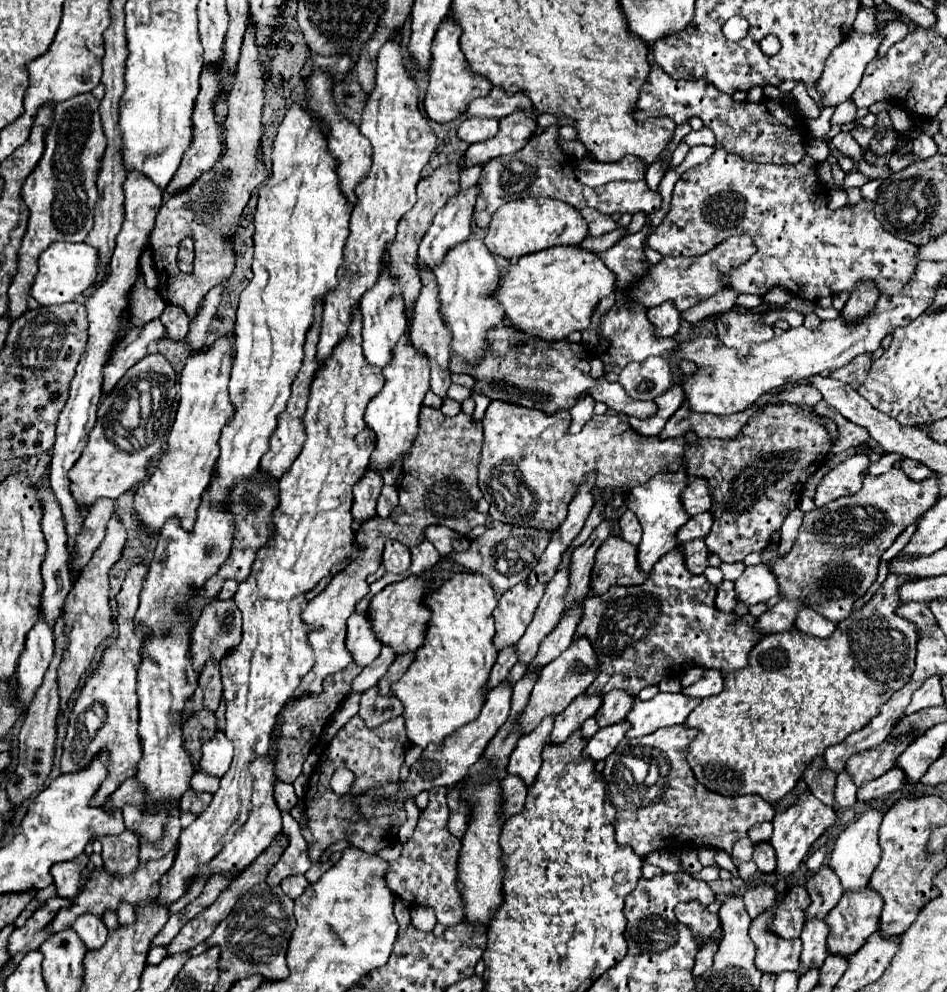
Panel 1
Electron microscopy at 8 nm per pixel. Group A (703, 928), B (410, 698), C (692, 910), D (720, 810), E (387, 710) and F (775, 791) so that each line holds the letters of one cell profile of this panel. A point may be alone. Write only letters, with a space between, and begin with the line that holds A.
A C
B
D
E
F

